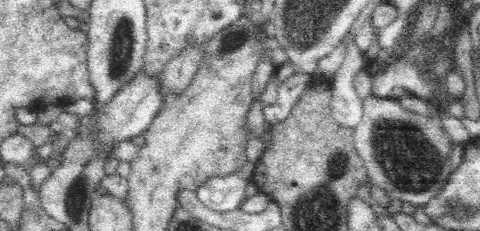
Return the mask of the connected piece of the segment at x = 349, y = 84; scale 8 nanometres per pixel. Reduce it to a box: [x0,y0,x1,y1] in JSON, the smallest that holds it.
[330,40,364,128]

